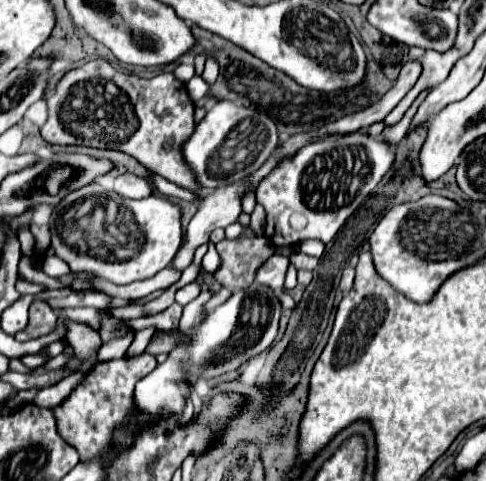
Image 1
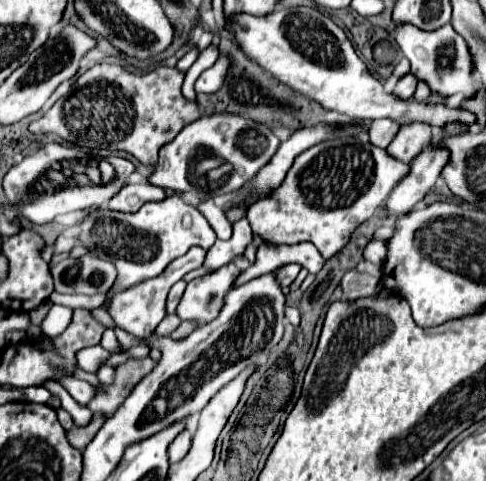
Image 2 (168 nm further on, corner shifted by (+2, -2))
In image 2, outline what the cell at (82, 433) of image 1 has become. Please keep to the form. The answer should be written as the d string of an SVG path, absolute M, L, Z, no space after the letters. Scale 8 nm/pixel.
M94 415L92 423L86 425L86 427L78 427L74 425L66 435L68 435L68 441L76 447L76 449L82 449L84 445L88 445L88 441L92 441L94 433L100 429L100 425L104 423L104 417L102 415Z

